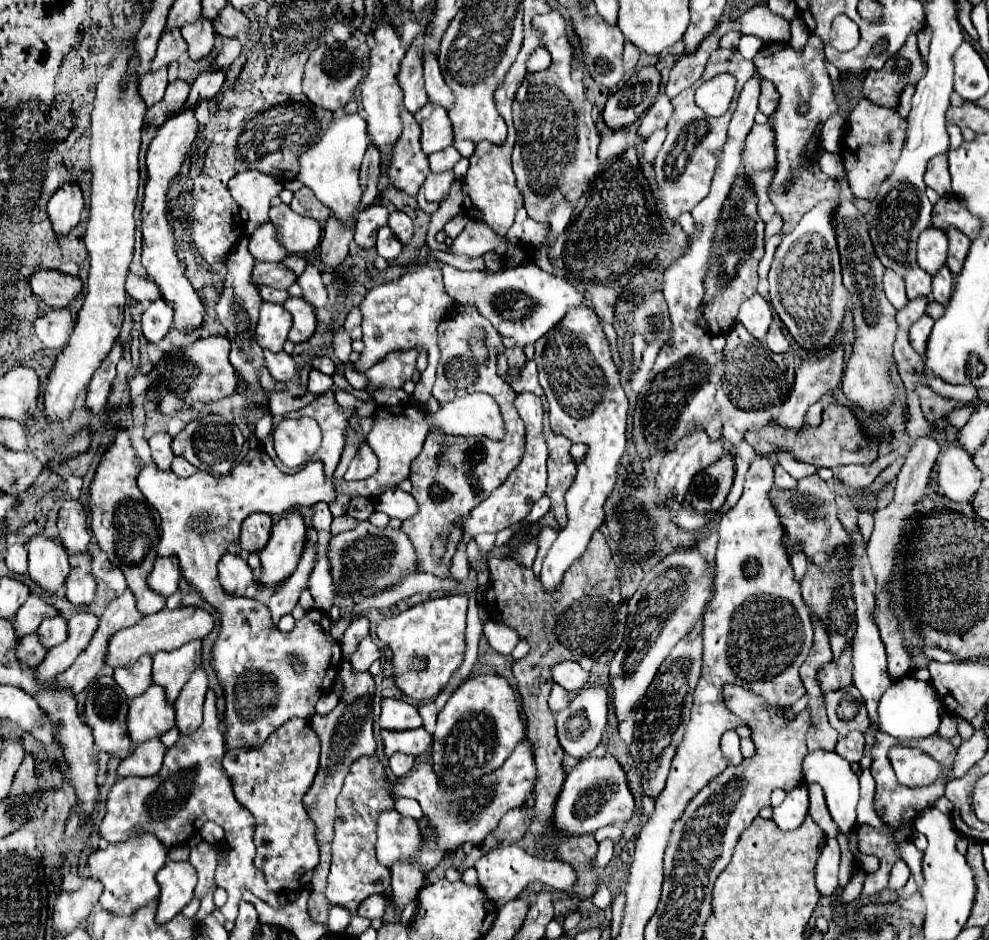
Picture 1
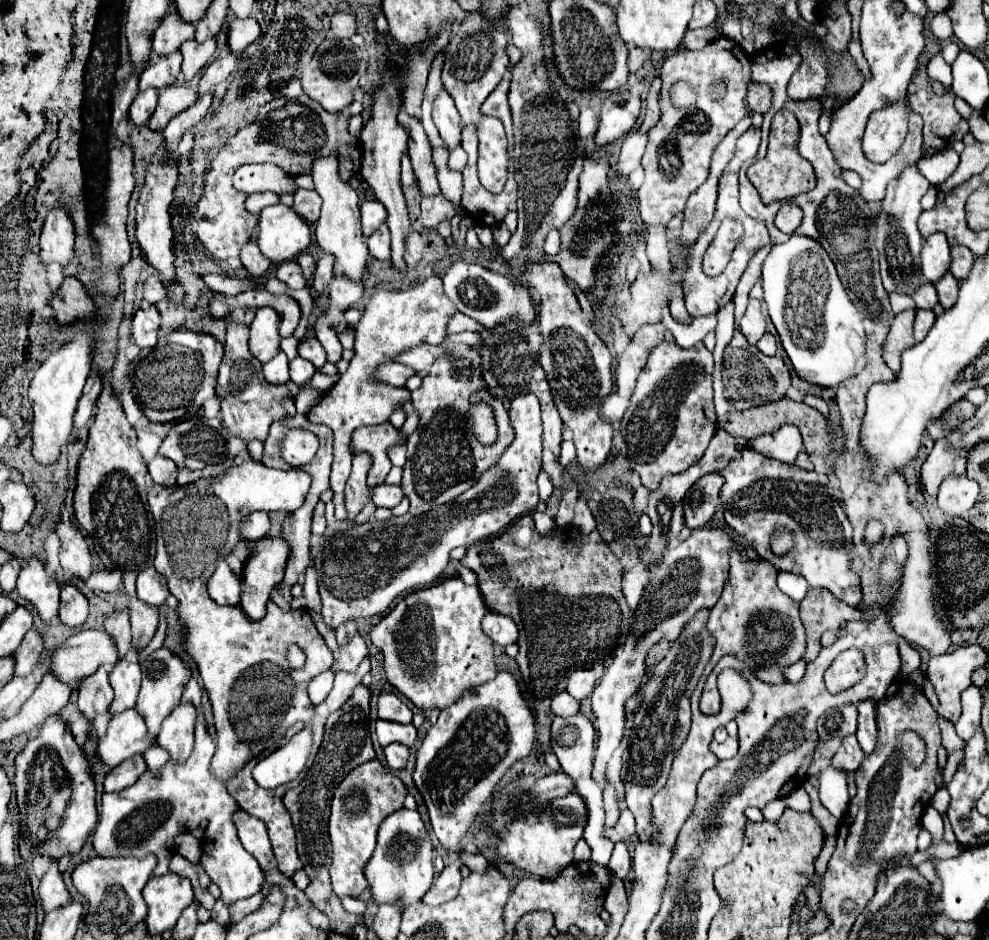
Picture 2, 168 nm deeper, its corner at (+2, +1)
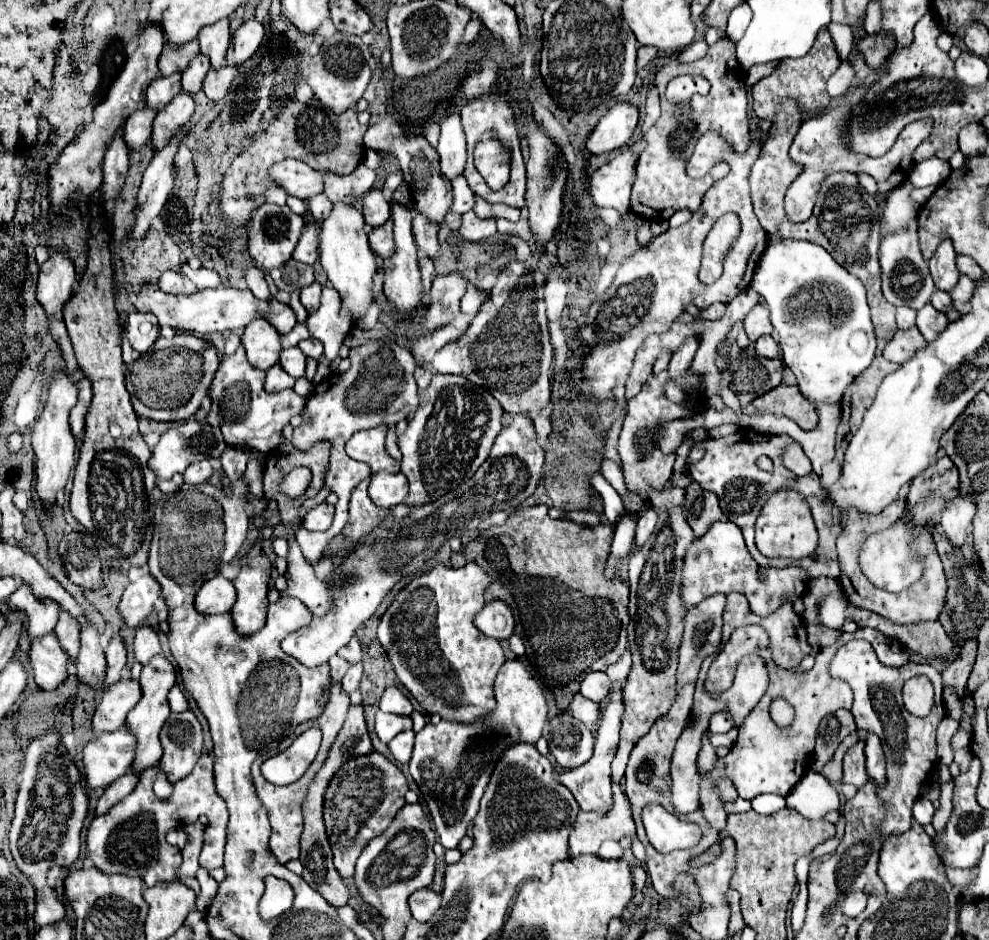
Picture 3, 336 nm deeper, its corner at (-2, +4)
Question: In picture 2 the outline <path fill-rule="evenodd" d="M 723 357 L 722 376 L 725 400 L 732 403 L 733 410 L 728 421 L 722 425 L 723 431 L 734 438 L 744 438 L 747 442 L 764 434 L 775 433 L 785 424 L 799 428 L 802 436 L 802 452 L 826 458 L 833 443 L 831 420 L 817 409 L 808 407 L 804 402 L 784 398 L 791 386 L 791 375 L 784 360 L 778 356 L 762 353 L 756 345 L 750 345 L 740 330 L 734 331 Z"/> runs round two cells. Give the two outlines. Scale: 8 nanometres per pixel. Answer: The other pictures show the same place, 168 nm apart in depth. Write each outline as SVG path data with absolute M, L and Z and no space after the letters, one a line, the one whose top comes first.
M740 330L734 331L731 338L725 349L721 370L725 400L732 403L734 410L743 411L784 399L792 381L784 360L763 354L756 345L750 345Z
M787 398L743 411L733 409L728 414L728 421L722 425L722 429L734 438L744 438L747 442L751 442L752 439L761 435L775 433L785 424L793 424L799 428L802 436L802 452L806 455L826 458L832 451L831 443L833 443L834 438L831 420L817 409L808 407L806 403L790 401Z

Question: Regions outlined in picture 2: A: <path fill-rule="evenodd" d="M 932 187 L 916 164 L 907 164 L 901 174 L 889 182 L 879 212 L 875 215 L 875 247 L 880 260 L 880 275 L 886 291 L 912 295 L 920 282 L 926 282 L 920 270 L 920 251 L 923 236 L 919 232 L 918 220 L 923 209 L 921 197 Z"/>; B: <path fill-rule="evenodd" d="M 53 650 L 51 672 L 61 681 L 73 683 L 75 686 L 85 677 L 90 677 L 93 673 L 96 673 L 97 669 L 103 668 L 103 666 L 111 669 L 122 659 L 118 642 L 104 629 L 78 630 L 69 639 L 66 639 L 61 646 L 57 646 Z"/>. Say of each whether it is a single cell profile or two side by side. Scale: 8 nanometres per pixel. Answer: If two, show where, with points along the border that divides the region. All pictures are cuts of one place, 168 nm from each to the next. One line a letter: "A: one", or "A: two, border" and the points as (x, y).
A: one
B: one

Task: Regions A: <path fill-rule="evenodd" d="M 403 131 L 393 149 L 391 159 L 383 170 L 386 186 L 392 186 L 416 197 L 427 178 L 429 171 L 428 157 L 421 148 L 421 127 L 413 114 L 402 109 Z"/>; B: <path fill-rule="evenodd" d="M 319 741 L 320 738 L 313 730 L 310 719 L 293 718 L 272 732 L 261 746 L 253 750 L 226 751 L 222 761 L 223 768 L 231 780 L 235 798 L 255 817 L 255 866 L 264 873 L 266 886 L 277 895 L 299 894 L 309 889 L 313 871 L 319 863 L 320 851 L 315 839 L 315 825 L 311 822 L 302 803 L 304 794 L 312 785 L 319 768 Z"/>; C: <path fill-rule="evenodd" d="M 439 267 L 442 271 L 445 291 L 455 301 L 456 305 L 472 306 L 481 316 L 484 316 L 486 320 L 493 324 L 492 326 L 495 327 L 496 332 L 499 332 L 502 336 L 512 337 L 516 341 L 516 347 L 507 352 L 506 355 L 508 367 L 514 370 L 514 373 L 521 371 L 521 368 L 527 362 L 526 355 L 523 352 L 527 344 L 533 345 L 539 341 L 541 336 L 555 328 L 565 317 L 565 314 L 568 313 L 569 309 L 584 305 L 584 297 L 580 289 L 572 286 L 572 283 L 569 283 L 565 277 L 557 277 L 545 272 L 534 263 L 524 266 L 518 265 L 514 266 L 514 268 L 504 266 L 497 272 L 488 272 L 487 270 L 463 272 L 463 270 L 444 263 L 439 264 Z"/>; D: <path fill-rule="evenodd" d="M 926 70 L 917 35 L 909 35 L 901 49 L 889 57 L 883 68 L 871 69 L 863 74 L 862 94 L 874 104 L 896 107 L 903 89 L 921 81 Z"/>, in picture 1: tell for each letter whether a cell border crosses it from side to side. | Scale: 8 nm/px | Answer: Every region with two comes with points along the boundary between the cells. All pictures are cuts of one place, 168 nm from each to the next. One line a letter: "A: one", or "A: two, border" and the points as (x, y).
A: one
B: one
C: one
D: one

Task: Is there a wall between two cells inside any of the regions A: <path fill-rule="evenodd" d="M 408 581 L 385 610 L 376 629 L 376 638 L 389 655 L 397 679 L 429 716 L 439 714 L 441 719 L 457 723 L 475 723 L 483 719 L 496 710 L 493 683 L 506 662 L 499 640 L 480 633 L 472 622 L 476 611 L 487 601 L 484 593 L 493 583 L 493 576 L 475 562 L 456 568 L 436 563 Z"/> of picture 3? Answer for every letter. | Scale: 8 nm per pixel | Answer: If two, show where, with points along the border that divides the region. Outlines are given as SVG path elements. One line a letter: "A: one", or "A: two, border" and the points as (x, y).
A: one

